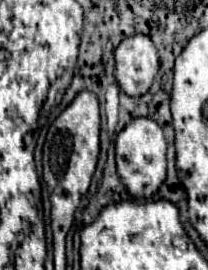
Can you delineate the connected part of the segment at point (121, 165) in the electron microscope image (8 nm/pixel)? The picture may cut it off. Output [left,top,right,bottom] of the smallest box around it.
[114,117,167,198]

